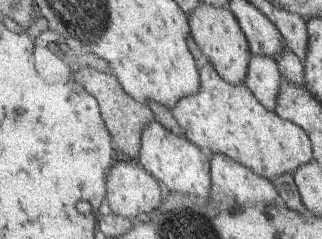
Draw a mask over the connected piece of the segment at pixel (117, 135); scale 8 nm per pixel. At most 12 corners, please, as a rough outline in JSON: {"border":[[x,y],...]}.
{"border":[[91,65],[74,75],[98,99],[119,157],[137,159],[148,102],[113,73]]}

